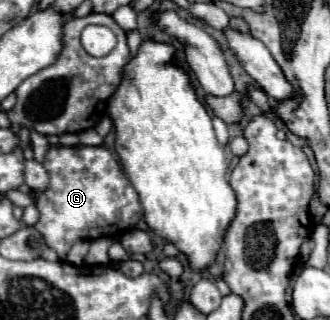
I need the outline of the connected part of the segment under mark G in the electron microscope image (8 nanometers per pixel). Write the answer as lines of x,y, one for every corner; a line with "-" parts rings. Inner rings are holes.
58,146
48,150
42,164
50,176
48,188
42,192
28,192
40,212
40,220
34,228
42,234
46,246
58,252
60,260
66,258
68,250
78,240
112,236
118,230
122,232
138,224
142,214
138,194
110,150
100,146

